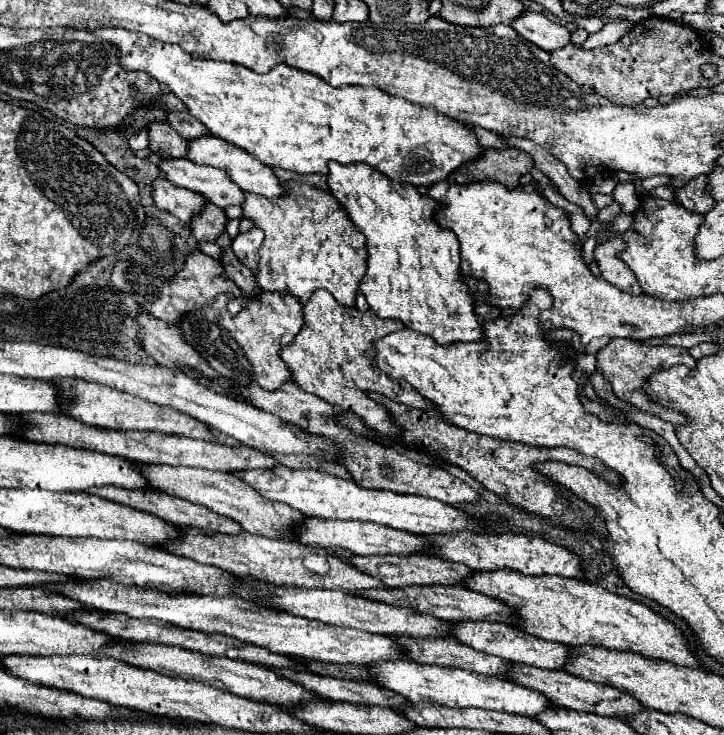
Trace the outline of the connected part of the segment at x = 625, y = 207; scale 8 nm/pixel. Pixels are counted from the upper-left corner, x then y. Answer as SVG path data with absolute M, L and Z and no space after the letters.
M620 183L612 197L622 207L622 213L634 213L634 209L638 207L638 197L632 183Z

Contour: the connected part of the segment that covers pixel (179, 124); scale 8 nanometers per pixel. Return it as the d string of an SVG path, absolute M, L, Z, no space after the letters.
M170 111L170 113L168 113L168 123L170 123L186 141L200 139L202 135L210 135L210 131L208 131L196 117L192 117L192 115L186 113L186 111Z

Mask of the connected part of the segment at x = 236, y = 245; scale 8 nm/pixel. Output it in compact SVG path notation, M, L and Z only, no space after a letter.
M254 227L254 229L246 231L246 233L238 233L238 235L236 235L236 239L232 241L232 251L234 251L234 255L236 255L248 269L256 271L256 269L258 269L258 263L256 263L256 261L250 261L250 253L256 253L256 251L260 249L262 241L264 241L262 229Z

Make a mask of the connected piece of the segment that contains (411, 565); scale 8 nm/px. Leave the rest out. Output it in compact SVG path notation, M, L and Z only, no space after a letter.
M352 555L346 559L346 563L350 563L352 567L356 567L358 571L380 579L386 587L406 587L406 585L458 585L462 579L466 579L472 569L468 569L466 565L458 565L452 561L444 561L440 557L434 555L408 555L408 557L400 557L400 555Z

